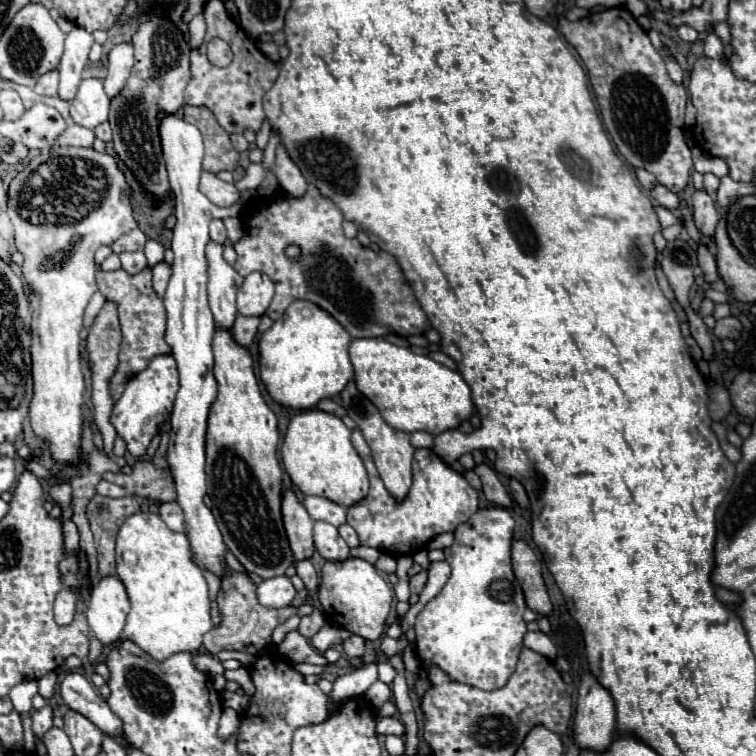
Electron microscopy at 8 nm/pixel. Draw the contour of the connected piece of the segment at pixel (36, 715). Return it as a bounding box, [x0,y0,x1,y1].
[31,705,53,739]

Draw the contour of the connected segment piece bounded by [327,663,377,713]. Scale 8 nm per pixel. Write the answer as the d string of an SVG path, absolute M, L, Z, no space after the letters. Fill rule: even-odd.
M363 663L361 667L337 677L333 683L333 691L327 695L327 711L333 713L341 701L363 695L375 681L377 663Z

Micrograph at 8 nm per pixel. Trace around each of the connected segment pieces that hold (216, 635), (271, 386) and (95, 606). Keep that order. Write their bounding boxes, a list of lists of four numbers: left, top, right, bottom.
[[203,571,297,655],[259,299,353,409],[85,577,129,645]]

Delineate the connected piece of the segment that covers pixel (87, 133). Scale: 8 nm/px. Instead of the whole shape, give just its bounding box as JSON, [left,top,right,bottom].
[59,123,95,147]

